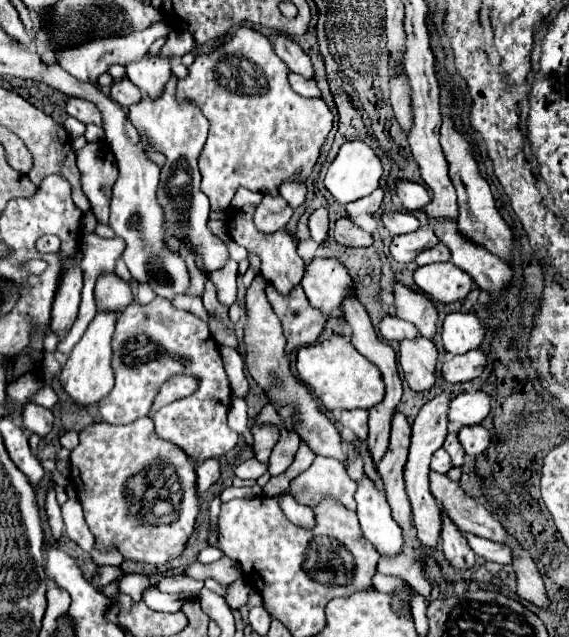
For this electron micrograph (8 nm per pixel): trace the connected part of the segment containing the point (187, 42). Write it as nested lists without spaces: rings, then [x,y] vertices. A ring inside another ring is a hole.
[[[169,32],[167,42],[161,52],[167,58],[175,58],[175,56],[183,56],[191,52],[193,46],[195,46],[195,38],[191,32]]]

